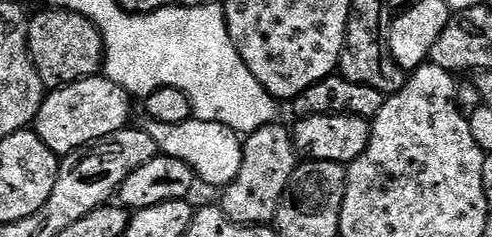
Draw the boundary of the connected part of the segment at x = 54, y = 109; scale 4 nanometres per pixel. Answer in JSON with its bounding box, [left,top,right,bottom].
[35,75,133,155]

